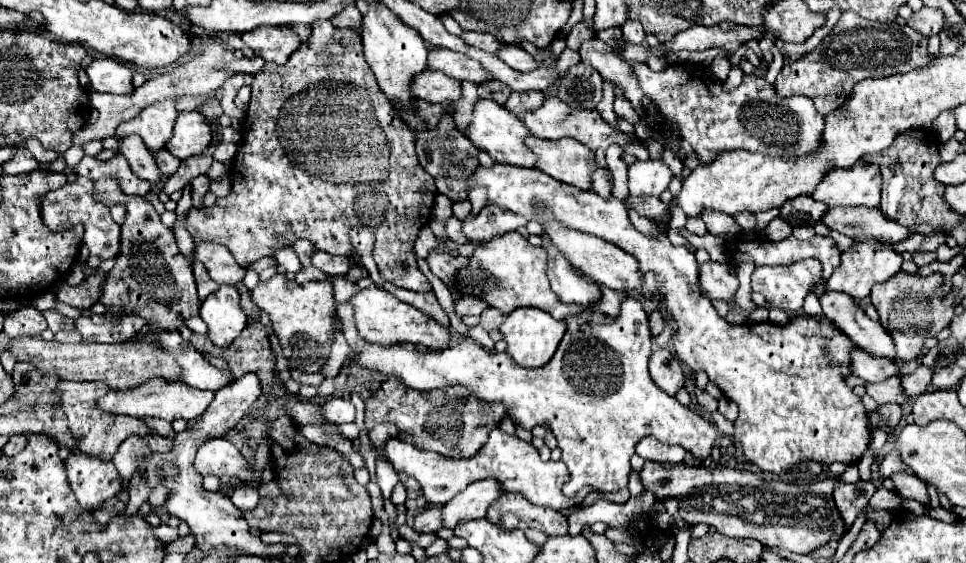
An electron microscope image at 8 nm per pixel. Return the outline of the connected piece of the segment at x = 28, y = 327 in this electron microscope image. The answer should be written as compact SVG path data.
M22 307L4 319L4 333L10 337L40 335L46 329L46 319L34 307Z

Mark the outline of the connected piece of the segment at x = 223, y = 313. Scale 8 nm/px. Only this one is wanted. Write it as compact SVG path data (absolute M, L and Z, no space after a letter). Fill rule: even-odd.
M220 285L220 289L202 303L200 317L208 325L208 339L216 347L228 347L246 327L238 287Z

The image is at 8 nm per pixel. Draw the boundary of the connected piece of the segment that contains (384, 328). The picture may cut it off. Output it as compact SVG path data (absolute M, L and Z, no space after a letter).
M372 285L358 295L352 297L354 305L354 319L358 333L372 343L382 345L394 345L394 343L420 343L426 349L446 349L450 345L450 331L446 327L440 327L432 317L422 313L420 309L396 299L388 291Z

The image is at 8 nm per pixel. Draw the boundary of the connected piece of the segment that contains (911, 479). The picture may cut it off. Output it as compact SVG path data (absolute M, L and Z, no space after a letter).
M894 473L890 479L894 483L894 491L898 495L902 495L904 499L914 499L914 501L920 501L922 505L928 503L928 489L926 489L924 481L918 479L916 475Z

